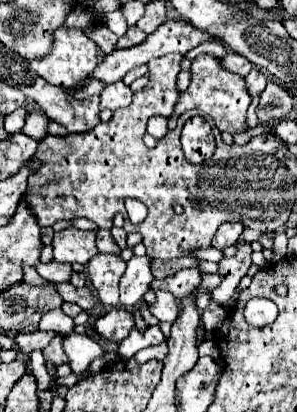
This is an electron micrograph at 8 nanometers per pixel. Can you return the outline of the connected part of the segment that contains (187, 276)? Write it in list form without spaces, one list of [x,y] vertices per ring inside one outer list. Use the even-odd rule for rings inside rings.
[[[181,269],[181,271],[177,271],[177,273],[171,275],[171,277],[155,279],[155,281],[151,283],[151,289],[155,289],[155,291],[157,291],[157,289],[163,289],[163,291],[173,293],[180,314],[181,299],[183,299],[187,293],[191,293],[199,283],[201,283],[201,273],[199,273],[199,269]]]

